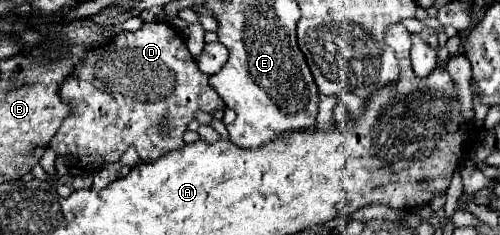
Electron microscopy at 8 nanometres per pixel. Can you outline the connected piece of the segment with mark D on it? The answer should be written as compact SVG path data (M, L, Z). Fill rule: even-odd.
M146 21L138 31L122 33L106 45L90 49L84 59L78 61L78 67L72 69L70 77L62 81L60 97L72 111L48 147L54 149L58 157L74 157L82 169L98 169L102 163L116 163L130 147L136 149L140 163L152 163L186 145L182 137L198 109L208 113L226 109L224 101L208 85L208 75L198 71L196 61L186 49L184 37L164 21Z

